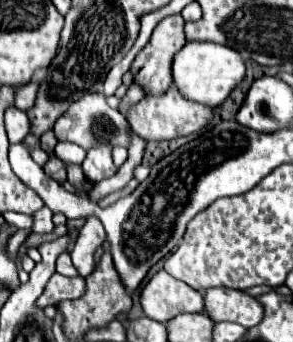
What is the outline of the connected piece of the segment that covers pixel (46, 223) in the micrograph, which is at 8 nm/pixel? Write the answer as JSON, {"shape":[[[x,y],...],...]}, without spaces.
{"shape":[[[43,207],[41,211],[37,211],[35,215],[35,225],[33,225],[33,233],[41,233],[41,235],[45,235],[45,233],[51,233],[53,231],[53,221],[51,221],[51,217],[53,217],[53,213],[51,213],[51,209],[49,207]]]}

